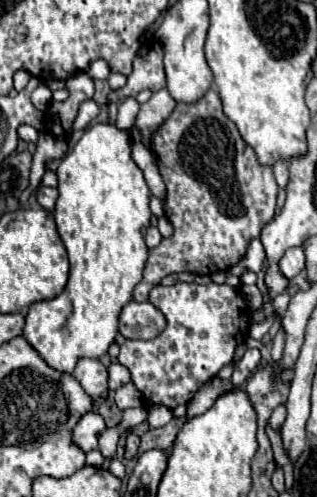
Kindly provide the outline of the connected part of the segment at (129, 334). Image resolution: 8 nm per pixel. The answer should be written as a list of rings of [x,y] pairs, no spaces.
[[[128,302],[120,314],[120,334],[124,338],[150,340],[162,332],[166,326],[162,312],[158,312],[150,302]]]

